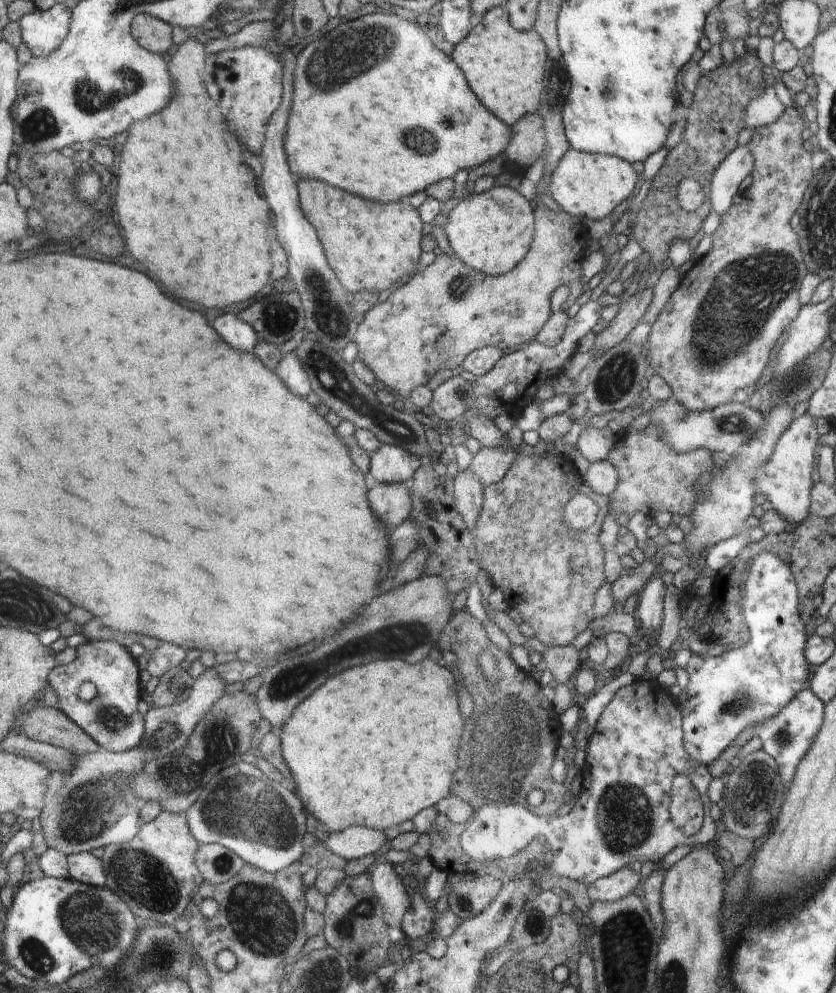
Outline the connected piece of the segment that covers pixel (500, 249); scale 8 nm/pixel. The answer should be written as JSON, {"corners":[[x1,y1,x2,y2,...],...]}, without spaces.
{"corners":[[498,186,486,192,466,193,450,212,444,228,449,244,462,262,484,274,498,276,515,269,528,254,534,236,534,216,521,193]]}

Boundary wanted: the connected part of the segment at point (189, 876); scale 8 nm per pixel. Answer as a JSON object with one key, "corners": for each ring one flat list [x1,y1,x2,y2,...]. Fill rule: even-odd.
{"corners":[[164,811,158,820,146,824,144,830,128,844,112,844,105,849,103,861,108,888,136,910,136,916,158,924,174,924,190,908,194,896,206,884,196,862,200,841,194,838,188,824,188,813],[144,848,144,850,142,850]]}

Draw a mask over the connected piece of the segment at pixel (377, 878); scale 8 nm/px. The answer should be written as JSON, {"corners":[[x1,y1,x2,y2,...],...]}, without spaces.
{"corners":[[377,857,374,863,371,880,374,892,384,909,385,921,390,928,390,940,395,943,403,943,406,934,402,930,403,914,410,908,411,899,402,879,389,862,384,858]]}

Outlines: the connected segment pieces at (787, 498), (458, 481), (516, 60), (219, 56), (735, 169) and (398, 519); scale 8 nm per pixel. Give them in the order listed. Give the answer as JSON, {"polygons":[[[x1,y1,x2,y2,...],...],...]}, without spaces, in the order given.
{"polygons":[[[808,413,802,414,787,426,786,432,776,442,771,458,755,473,756,494,765,495,774,512,778,512,792,528,813,515,812,489,815,488,816,468,819,465,817,451,820,450,820,437,816,418,808,416]],[[470,470,458,473,453,484,456,508,466,528,473,532,476,528,476,518,482,510,485,487,480,484,478,474,472,474]],[[498,6,488,10,486,14,474,22,474,28,467,34,462,42,458,42,454,46,452,58,463,69,463,73,467,77,468,86,475,91,475,95,479,101,492,114,496,115,500,120,513,126,528,114,534,114,539,108,543,94,543,78,546,76,544,72,544,64,547,64,546,46,542,42,543,37,538,36,535,30,519,31,512,26,510,21,510,12,506,7]],[[245,46,214,52,207,57,207,60,208,68,204,74,204,85,208,86,212,98,220,102,220,108,224,110,224,114,228,114,228,122,232,122,232,128,238,130,238,136,248,146,248,150,260,154,266,140,267,125,283,102,283,66,280,64,280,59,274,52,264,47]],[[740,145,734,153,715,170,710,186,710,194,706,196,704,205,716,214,724,214,732,206,732,198,738,192,740,182,754,170,754,158,748,146]],[[380,482,370,490,370,494,372,494,372,506,376,506,376,514,384,518,388,528,394,530,409,520,414,504,408,483]]]}

